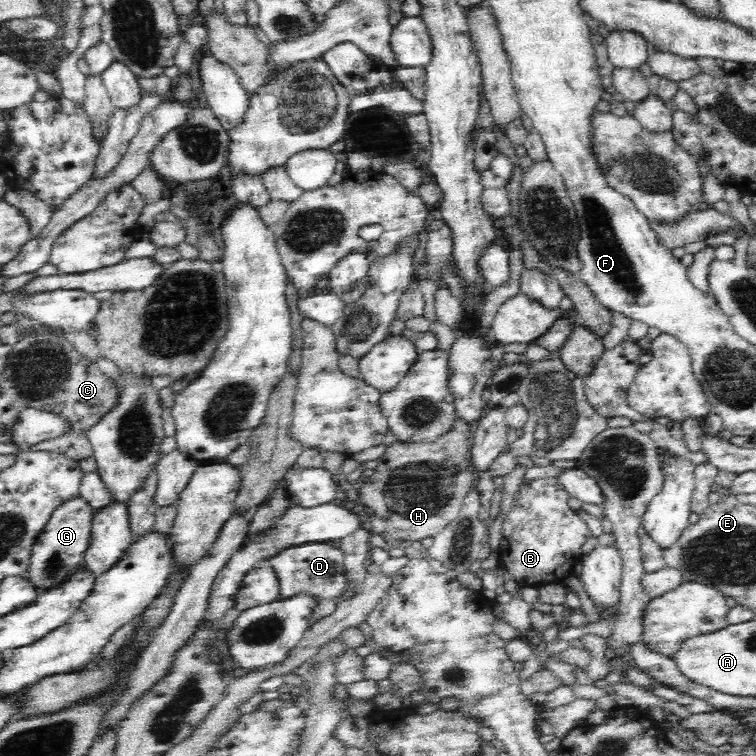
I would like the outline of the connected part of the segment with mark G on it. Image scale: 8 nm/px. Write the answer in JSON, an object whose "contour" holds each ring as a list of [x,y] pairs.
{"contour":[[[81,496],[70,500],[53,514],[44,532],[32,544],[28,568],[24,573],[39,596],[57,591],[81,567],[86,549],[90,548],[92,521],[92,509]]]}

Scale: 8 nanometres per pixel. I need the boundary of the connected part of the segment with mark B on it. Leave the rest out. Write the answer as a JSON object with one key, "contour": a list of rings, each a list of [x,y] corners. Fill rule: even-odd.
{"contour":[[[522,479],[512,498],[512,505],[502,520],[502,538],[499,541],[500,566],[521,587],[540,587],[564,584],[574,565],[583,555],[582,545],[592,536],[588,524],[568,505],[571,496],[558,479]]]}

